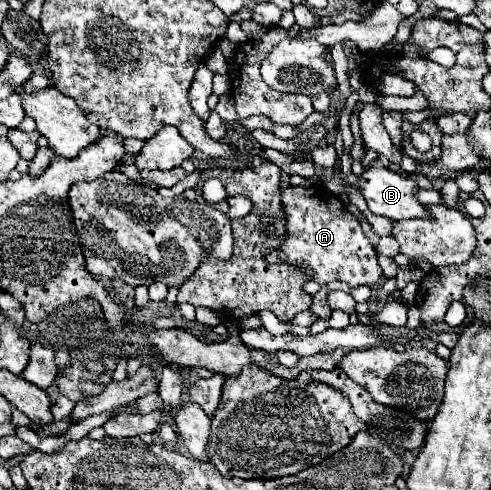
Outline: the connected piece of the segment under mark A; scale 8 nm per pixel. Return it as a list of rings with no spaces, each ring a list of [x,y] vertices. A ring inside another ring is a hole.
[[[288,186],[282,190],[282,206],[286,212],[286,240],[280,246],[280,252],[266,256],[270,264],[290,262],[300,268],[310,268],[314,272],[312,278],[320,284],[334,280],[348,282],[352,288],[360,284],[376,284],[376,280],[382,276],[376,250],[362,234],[360,222],[346,210],[336,194],[328,192],[322,186]]]

